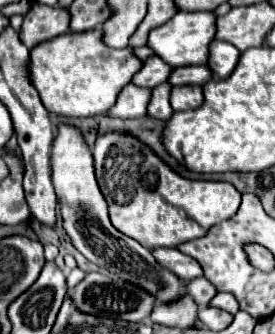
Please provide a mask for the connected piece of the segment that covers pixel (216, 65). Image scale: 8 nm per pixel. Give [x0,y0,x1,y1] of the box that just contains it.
[206,40,240,78]

